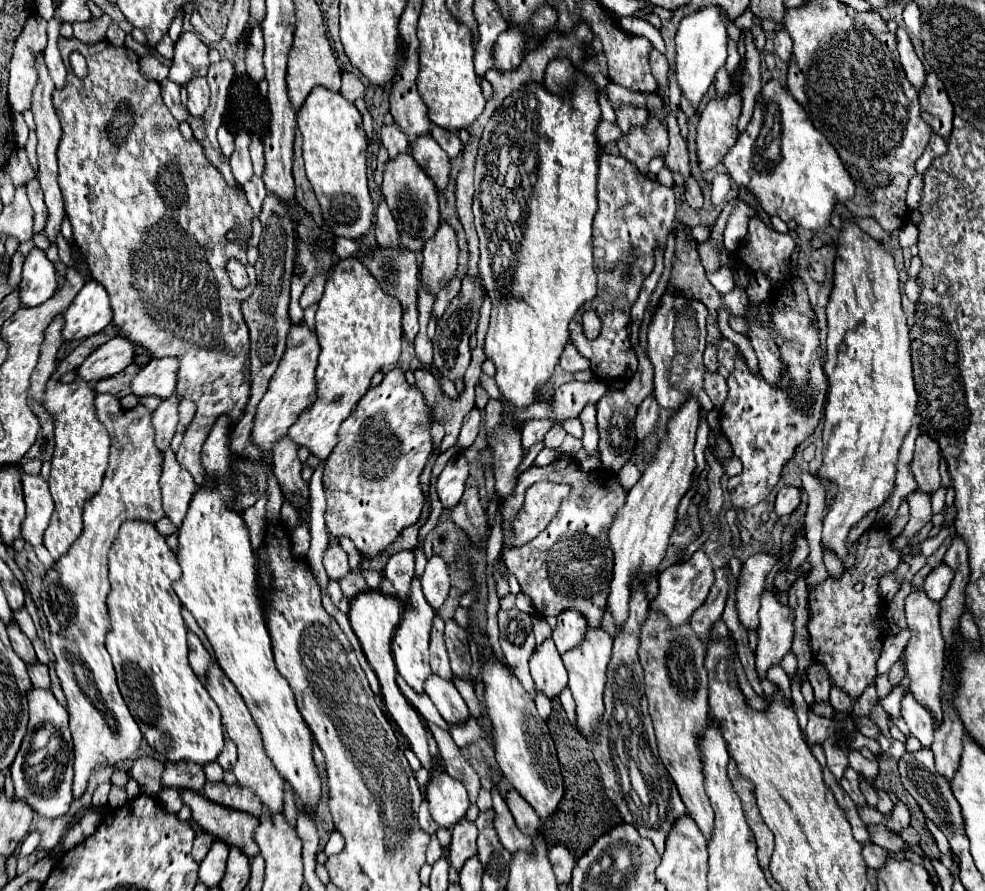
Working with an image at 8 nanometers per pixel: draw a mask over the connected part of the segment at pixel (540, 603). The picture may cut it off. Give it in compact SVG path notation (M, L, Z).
M559 456L549 466L531 466L517 478L513 494L503 504L503 530L509 530L509 524L517 510L523 506L525 490L539 482L549 480L557 484L568 484L571 493L560 504L557 516L551 520L537 538L521 548L507 548L503 552L505 566L513 574L521 590L533 600L535 612L541 616L559 616L567 608L579 610L589 626L601 626L605 614L607 596L609 596L609 578L613 578L613 554L609 554L609 526L615 512L625 502L625 488L615 478L615 484L591 484L589 474L579 468L571 456Z

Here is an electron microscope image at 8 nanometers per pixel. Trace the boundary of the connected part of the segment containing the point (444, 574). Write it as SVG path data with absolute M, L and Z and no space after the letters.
M441 556L429 558L421 586L427 602L433 606L433 610L439 610L449 594L449 570Z

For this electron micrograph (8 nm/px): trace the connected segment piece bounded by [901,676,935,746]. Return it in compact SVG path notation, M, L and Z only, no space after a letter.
M905 676L903 682L905 686L905 696L901 700L901 716L907 722L911 734L923 744L923 746L931 746L933 744L933 734L935 734L935 726L931 716L913 700L913 696L909 694L909 678Z

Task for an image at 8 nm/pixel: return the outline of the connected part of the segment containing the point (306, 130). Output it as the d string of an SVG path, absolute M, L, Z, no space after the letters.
M313 88L297 112L297 128L303 134L303 158L307 178L315 190L323 220L335 236L357 240L363 236L373 218L373 202L367 188L367 136L355 104L339 92Z

